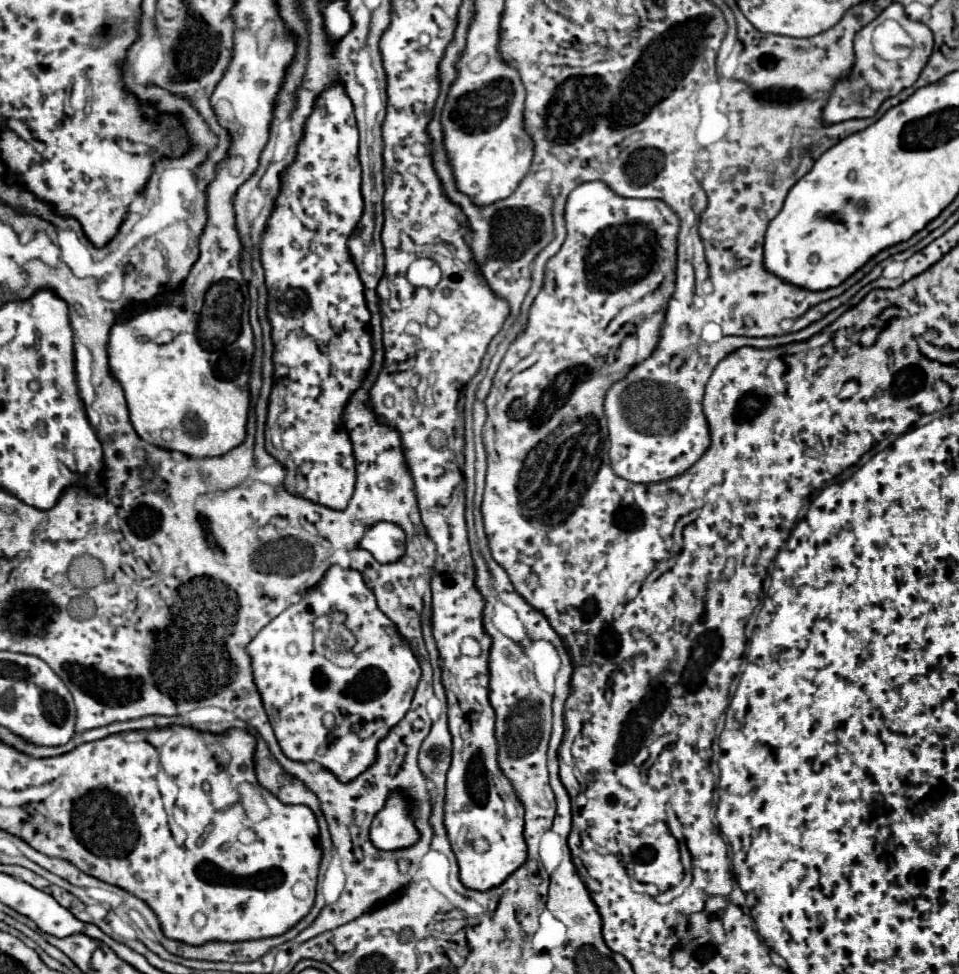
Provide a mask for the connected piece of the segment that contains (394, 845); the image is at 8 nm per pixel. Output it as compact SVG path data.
M397 793L389 797L370 825L371 842L385 851L413 847L421 835L409 815L408 799Z

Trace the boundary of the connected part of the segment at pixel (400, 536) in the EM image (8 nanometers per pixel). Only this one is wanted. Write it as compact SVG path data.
M385 521L383 527L377 527L377 535L371 535L369 551L379 563L397 563L405 555L405 531Z

